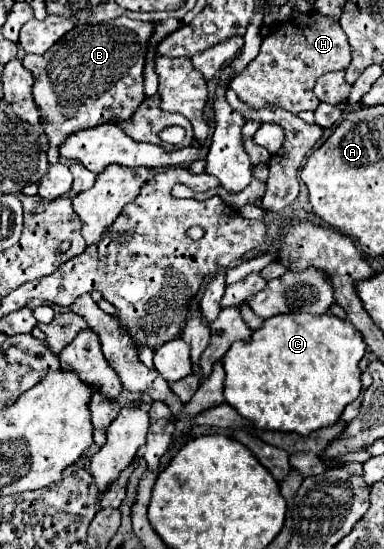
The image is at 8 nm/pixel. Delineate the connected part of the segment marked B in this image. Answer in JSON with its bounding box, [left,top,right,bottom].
[23,17,151,147]

